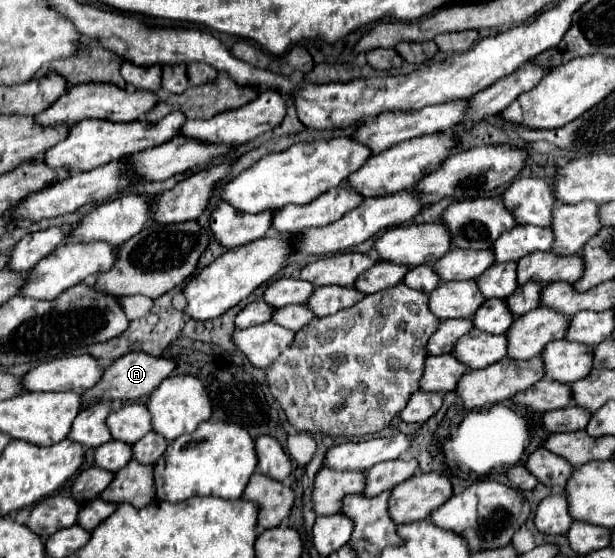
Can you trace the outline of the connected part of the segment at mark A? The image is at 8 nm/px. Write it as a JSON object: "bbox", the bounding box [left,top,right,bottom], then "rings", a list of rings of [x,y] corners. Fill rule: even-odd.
{"bbox":[83,352,177,404],"rings":[[[129,352],[125,356],[121,356],[119,360],[115,360],[103,374],[101,382],[91,388],[89,392],[83,394],[83,404],[95,404],[95,402],[103,402],[103,400],[139,400],[145,398],[153,392],[153,388],[157,388],[157,384],[161,384],[161,380],[165,380],[173,370],[177,368],[177,362],[173,358],[163,358],[163,356],[151,356],[145,352]]]}

